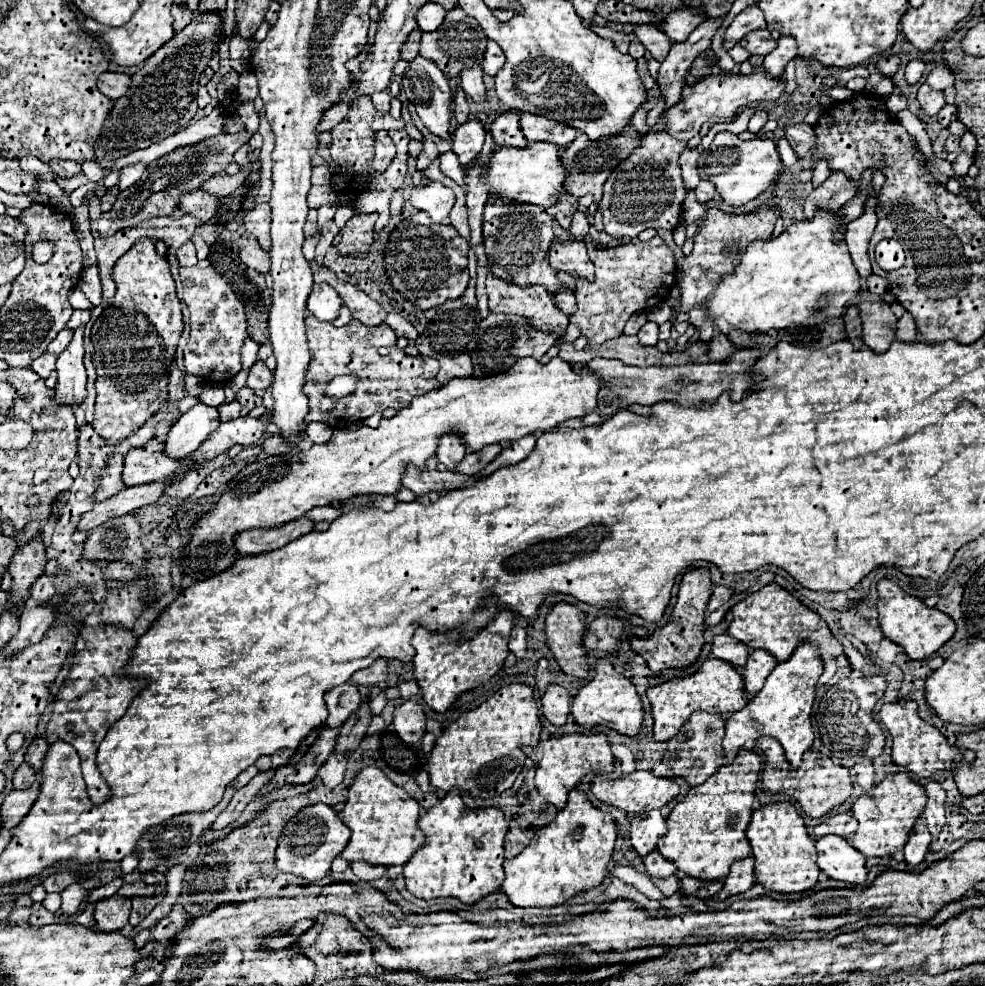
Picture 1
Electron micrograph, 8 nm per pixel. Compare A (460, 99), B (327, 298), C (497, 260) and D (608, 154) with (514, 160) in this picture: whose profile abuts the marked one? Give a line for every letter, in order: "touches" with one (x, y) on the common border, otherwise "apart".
A: apart
B: apart
C: touches (517, 202)
D: touches (564, 168)

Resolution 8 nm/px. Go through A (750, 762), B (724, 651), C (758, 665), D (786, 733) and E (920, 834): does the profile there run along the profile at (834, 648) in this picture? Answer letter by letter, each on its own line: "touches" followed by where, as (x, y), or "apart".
A: apart
B: touches (739, 640)
C: touches (767, 651)
D: touches (816, 648)
E: apart

